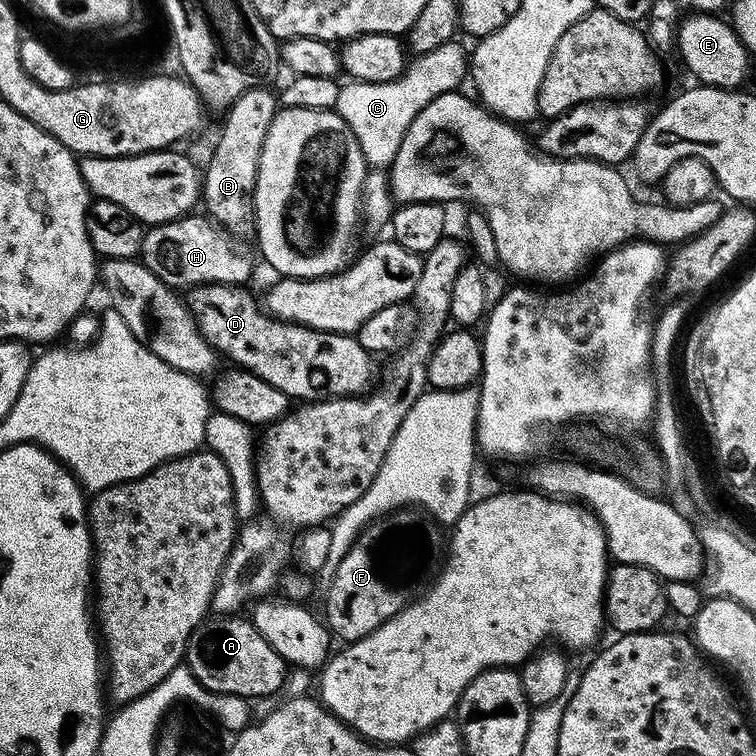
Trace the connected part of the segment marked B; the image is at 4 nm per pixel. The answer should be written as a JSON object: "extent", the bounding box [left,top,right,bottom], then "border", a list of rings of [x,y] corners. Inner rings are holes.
{"extent":[202,86,278,242],"border":[[[261,86],[246,90],[246,94],[242,94],[242,98],[227,109],[228,117],[220,128],[216,149],[213,150],[208,165],[203,165],[202,168],[202,204],[203,207],[208,207],[207,215],[241,242],[256,234],[256,173],[260,171],[266,134],[273,131],[274,121],[278,116],[278,96],[270,89],[271,87]]]}

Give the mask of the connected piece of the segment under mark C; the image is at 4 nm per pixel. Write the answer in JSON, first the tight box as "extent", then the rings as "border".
{"extent":[334,40,467,170],"border":[[[451,40],[429,53],[415,57],[403,75],[385,84],[341,83],[334,111],[358,138],[364,161],[373,169],[384,170],[391,165],[394,154],[398,154],[398,146],[402,146],[402,138],[406,138],[410,122],[434,98],[455,91],[463,78],[465,81],[467,74],[467,51],[464,52],[457,41]]]}

